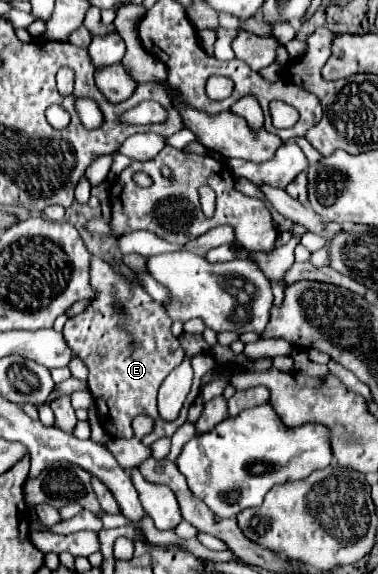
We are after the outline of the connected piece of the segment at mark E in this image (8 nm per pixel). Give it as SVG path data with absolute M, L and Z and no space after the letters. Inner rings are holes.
M96 256L90 260L90 286L96 292L94 298L82 314L64 324L62 336L70 350L88 366L88 390L94 398L102 426L112 438L132 438L132 420L138 414L148 414L156 420L156 434L144 436L142 444L152 446L158 438L170 438L186 422L188 408L200 394L202 376L220 370L218 360L212 354L198 354L192 358L194 384L188 400L184 402L176 420L162 420L156 408L158 388L164 378L184 360L184 350L180 348L178 338L174 338L170 332L172 320L166 316L166 312L162 312L162 304L154 302L144 288Z

